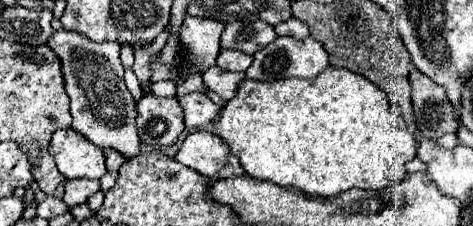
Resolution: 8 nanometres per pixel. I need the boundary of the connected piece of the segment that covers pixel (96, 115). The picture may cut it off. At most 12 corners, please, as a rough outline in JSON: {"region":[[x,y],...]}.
{"region":[[52,30],[72,128],[140,150],[118,42]]}

